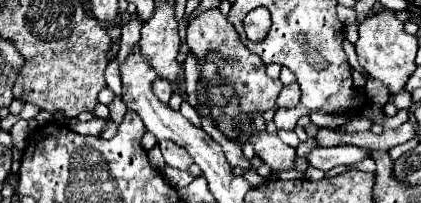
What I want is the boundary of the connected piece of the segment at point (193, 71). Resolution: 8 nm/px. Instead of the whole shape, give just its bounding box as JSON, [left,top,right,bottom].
[185,50,199,108]

